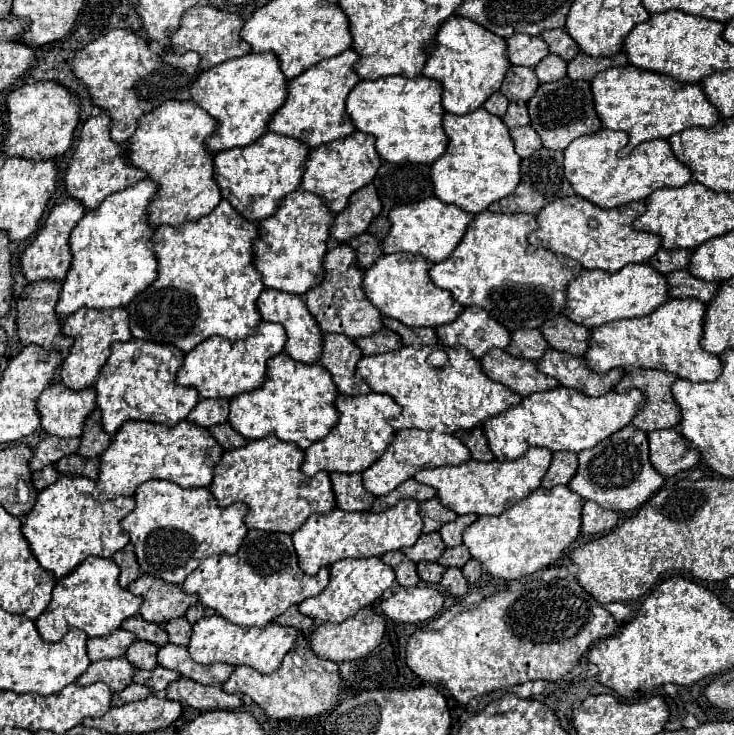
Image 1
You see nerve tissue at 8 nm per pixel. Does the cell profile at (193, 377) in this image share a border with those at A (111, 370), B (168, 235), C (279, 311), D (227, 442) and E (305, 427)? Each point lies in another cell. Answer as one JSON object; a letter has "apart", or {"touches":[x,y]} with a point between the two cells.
{"A":{"touches":[181,384]},"B":{"touches":[225,337]},"C":{"touches":[282,326]},"D":"apart","E":{"touches":[265,378]}}

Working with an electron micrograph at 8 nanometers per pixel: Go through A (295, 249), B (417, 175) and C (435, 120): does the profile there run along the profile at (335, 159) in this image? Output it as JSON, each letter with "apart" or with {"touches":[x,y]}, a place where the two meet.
{"A":{"touches":[320,198]},"B":{"touches":[376,172]},"C":{"touches":[374,143]}}

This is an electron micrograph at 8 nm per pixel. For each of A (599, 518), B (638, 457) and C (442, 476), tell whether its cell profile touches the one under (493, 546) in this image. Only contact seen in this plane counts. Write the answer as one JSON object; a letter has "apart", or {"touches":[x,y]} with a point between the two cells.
{"A":{"touches":[581,516]},"B":{"touches":[575,492]},"C":{"touches":[511,506]}}

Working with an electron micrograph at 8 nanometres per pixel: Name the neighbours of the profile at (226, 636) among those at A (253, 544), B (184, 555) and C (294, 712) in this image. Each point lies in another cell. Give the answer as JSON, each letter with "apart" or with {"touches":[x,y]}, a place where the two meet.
{"A":{"touches":[240,625]},"B":"apart","C":{"touches":[269,672]}}

